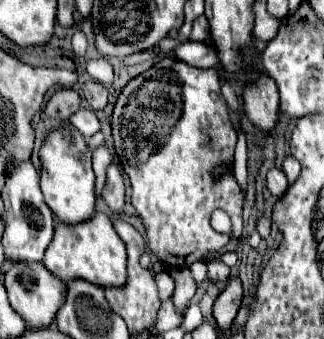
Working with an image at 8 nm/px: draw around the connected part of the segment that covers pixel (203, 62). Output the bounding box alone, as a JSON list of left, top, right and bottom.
[175,42,215,68]

